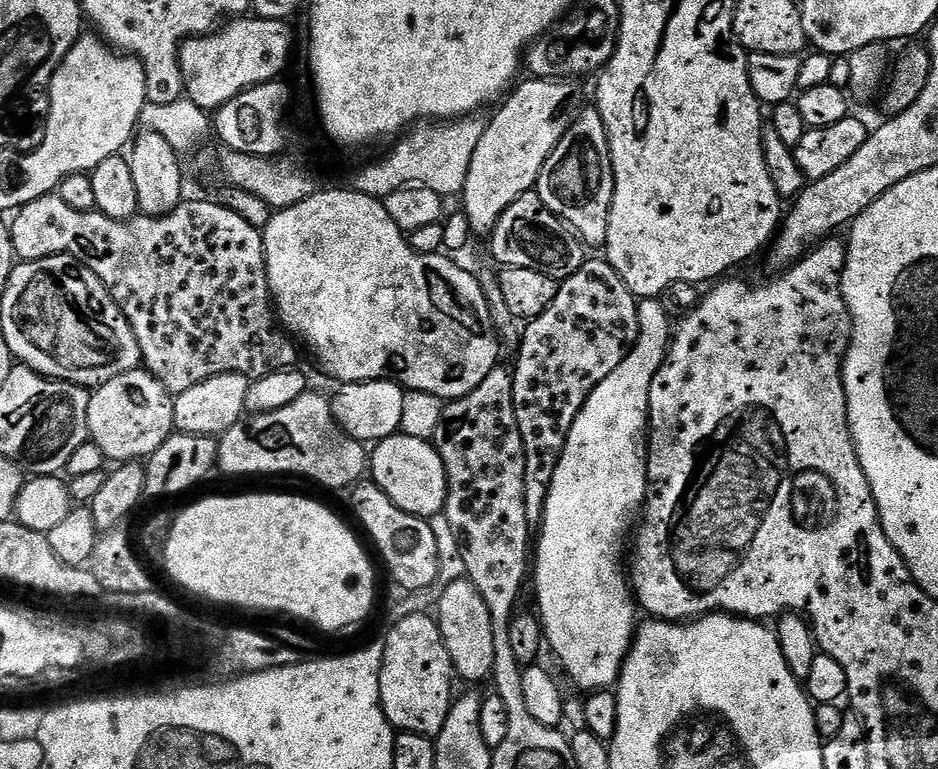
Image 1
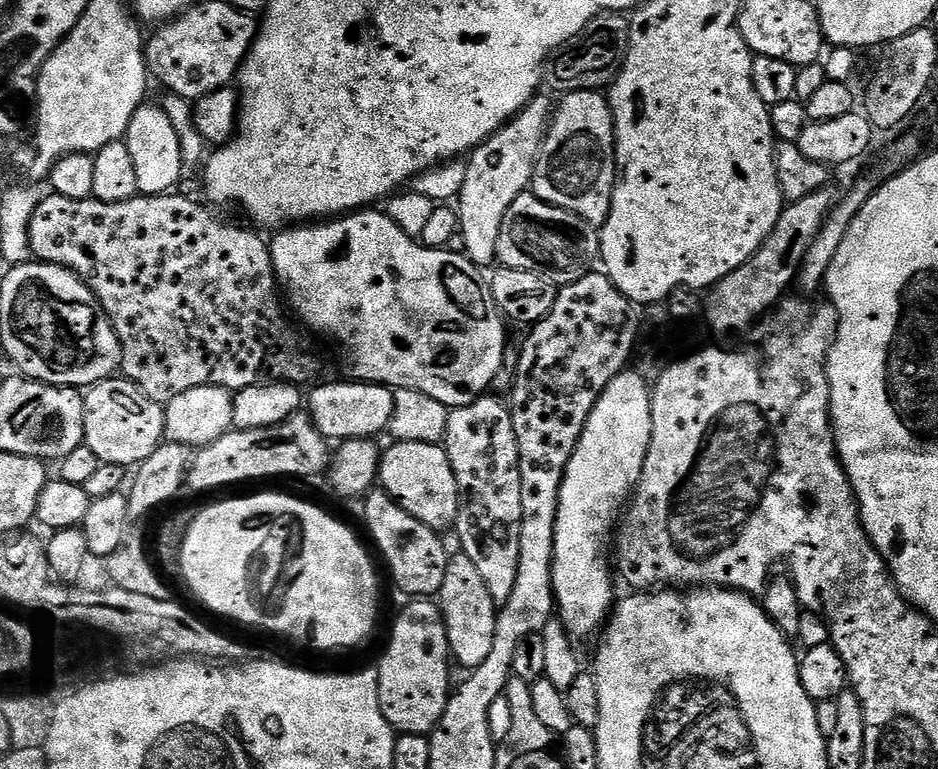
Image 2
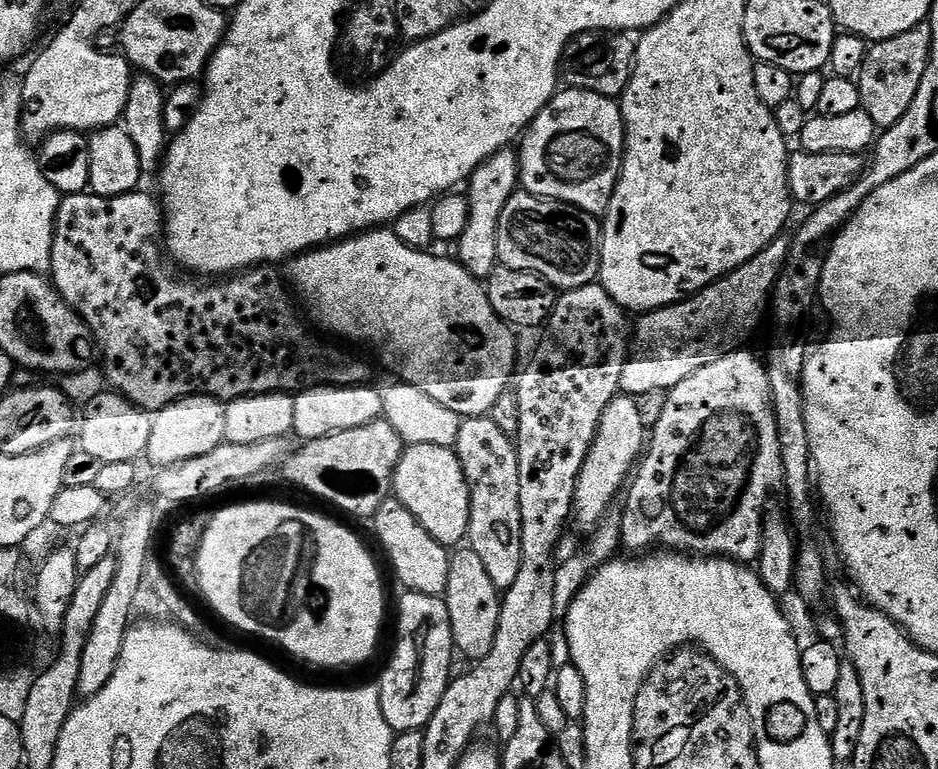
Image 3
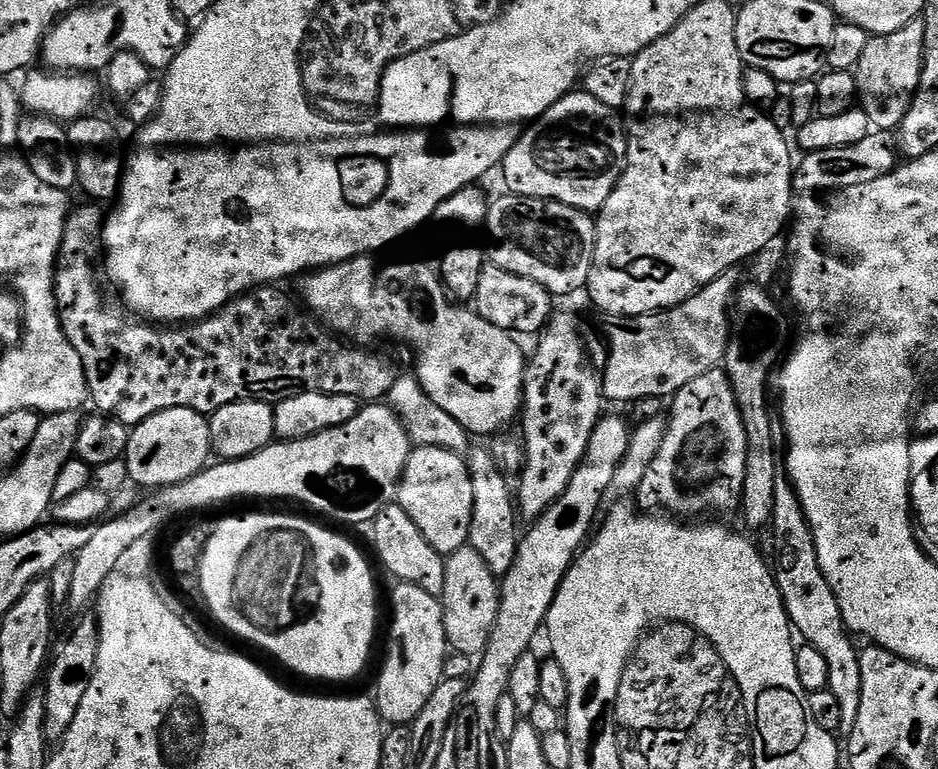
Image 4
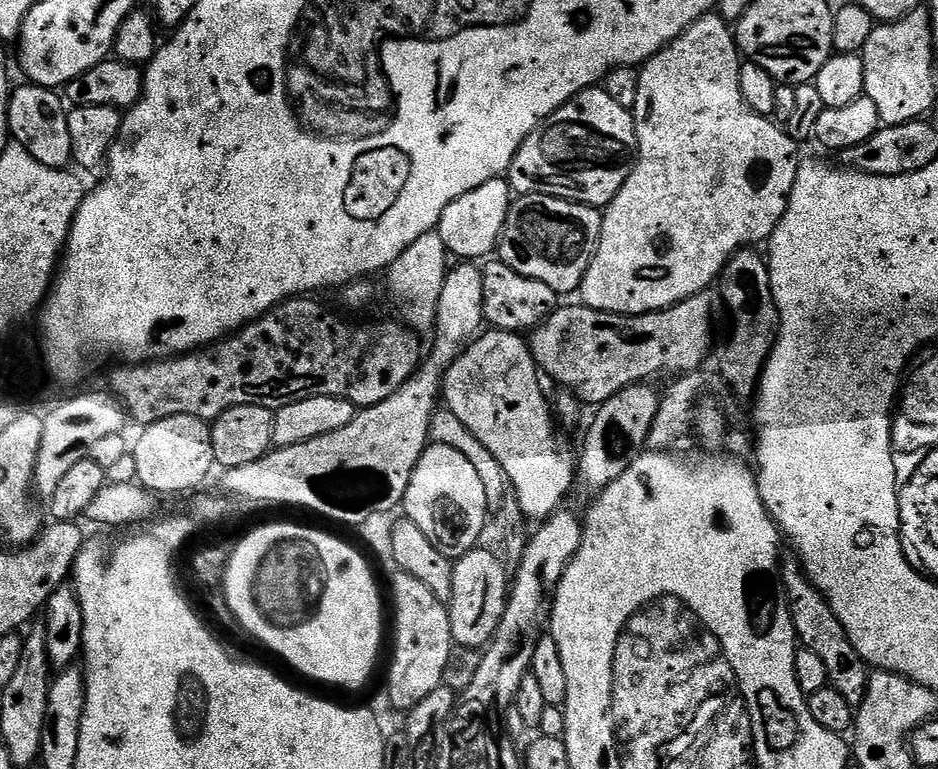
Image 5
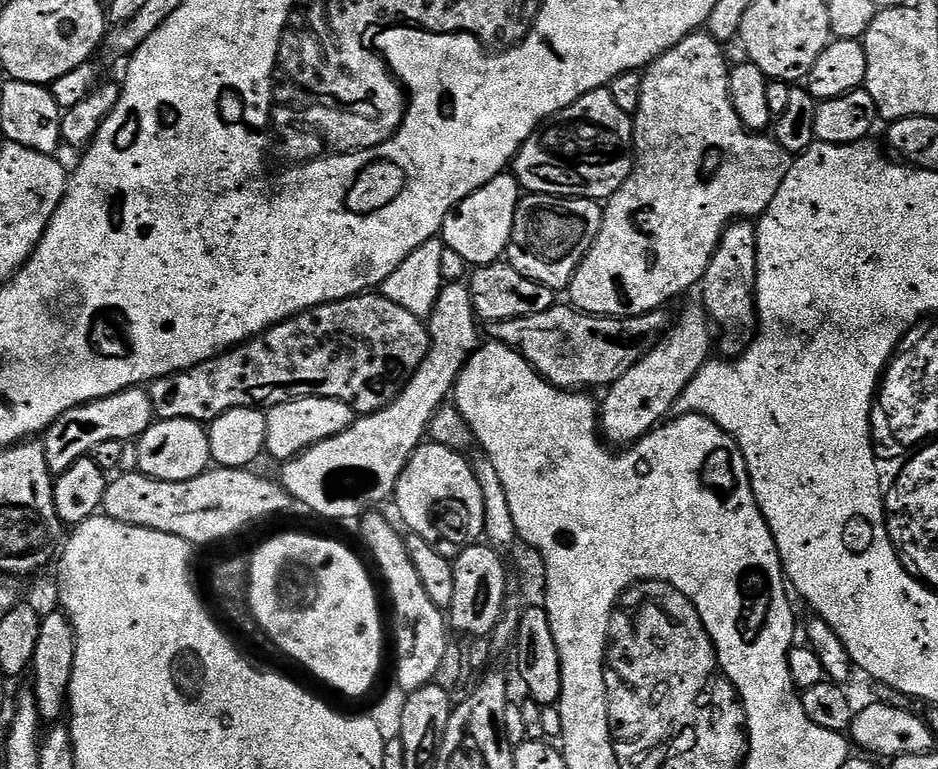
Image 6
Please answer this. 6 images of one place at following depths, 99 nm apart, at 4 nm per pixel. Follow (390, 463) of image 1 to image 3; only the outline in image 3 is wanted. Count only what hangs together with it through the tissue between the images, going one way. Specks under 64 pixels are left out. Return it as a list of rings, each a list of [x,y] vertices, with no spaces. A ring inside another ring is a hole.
[[[409,444],[405,447],[404,452],[400,455],[400,461],[396,467],[396,473],[392,475],[392,486],[394,489],[395,499],[402,502],[402,506],[406,506],[406,510],[410,510],[410,514],[414,514],[414,518],[418,518],[418,522],[422,522],[422,526],[426,526],[426,530],[434,539],[443,544],[445,548],[452,550],[457,546],[463,545],[468,538],[468,527],[470,526],[470,490],[466,486],[466,474],[462,470],[460,460],[452,448],[443,448],[442,446],[434,445],[414,445]]]

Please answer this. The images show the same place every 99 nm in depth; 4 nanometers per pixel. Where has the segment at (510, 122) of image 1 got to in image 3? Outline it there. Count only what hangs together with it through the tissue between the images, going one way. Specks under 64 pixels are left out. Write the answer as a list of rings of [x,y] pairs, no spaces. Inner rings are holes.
[[[505,150],[484,160],[482,166],[474,170],[471,180],[467,181],[468,221],[466,230],[458,241],[458,259],[461,266],[481,282],[487,281],[498,266],[498,218],[502,218],[506,202],[510,202],[510,198],[518,190],[519,179],[520,157],[515,151]]]

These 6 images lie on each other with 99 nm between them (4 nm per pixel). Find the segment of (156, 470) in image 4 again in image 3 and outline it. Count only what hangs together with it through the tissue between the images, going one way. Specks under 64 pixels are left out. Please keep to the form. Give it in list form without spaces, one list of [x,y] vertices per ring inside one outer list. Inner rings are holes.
[[[187,396],[185,400],[175,400],[170,406],[152,416],[150,442],[146,453],[146,460],[153,465],[153,469],[169,468],[178,462],[186,462],[190,458],[202,458],[202,454],[210,454],[218,445],[225,443],[226,410],[224,404],[209,396]]]

